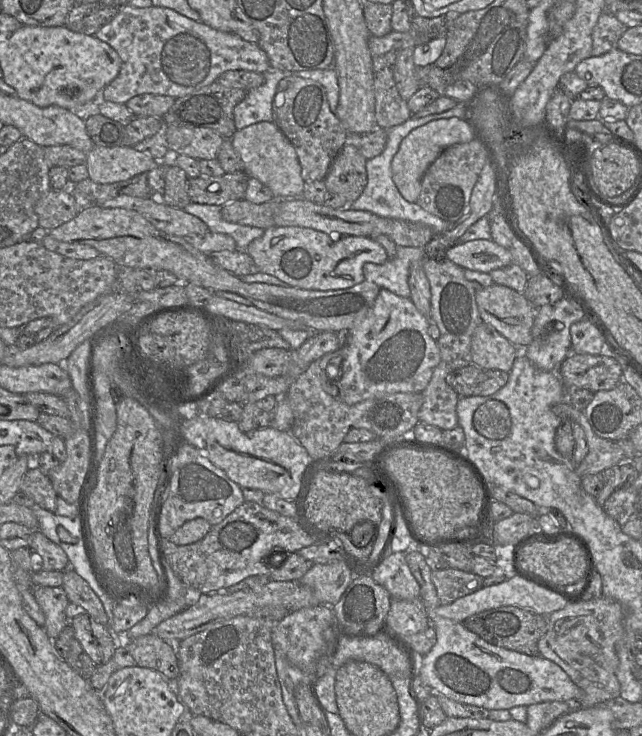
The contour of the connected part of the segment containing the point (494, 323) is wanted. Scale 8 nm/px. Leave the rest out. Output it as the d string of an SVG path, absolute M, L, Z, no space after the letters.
M498 284L476 291L476 303L485 324L495 328L514 345L529 345L536 308L523 293Z

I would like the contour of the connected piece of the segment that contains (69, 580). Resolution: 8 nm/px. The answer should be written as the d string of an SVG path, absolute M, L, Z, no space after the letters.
M72 569L63 571L62 588L70 603L82 607L97 623L106 625L108 618L104 607L88 583Z

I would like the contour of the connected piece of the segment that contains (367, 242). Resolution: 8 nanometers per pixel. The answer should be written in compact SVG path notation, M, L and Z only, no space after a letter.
M304 227L267 228L264 234L253 240L246 252L253 259L259 272L272 275L291 287L306 290L347 289L365 281L363 265L365 263L383 264L388 260L385 249L373 238L359 236L334 236Z

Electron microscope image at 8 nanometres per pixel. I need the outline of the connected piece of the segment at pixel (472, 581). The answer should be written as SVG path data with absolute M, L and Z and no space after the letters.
M455 568L432 571L431 579L441 605L453 603L483 587L482 577Z

